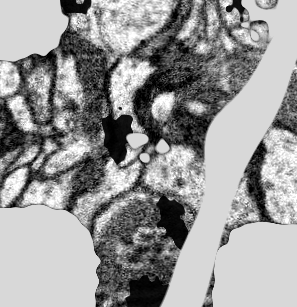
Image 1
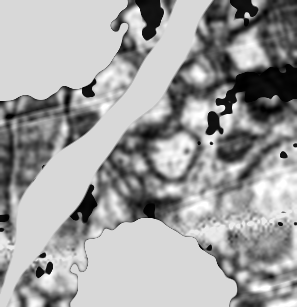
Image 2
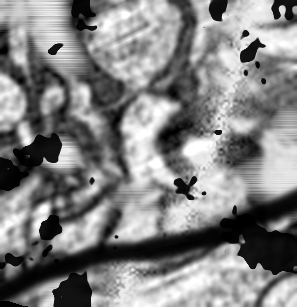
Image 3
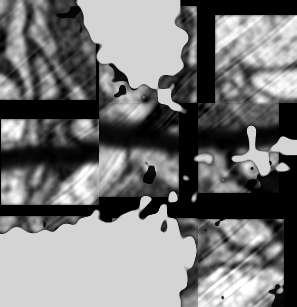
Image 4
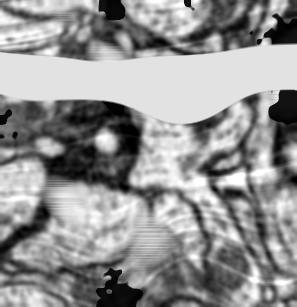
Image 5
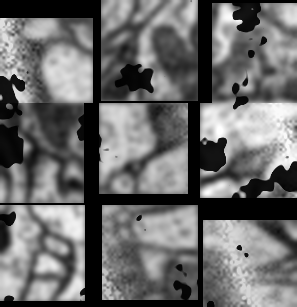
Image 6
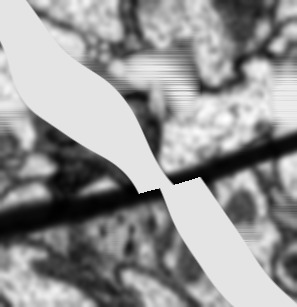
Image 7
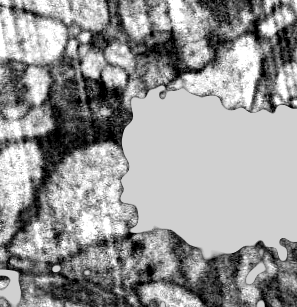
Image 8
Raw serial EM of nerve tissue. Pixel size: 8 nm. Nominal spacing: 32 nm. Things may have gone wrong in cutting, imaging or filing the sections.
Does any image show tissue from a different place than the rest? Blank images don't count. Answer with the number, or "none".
2

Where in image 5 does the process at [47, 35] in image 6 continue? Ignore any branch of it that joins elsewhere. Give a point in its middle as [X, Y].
[50, 149]

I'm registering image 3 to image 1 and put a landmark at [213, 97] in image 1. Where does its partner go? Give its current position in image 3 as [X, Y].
[248, 111]

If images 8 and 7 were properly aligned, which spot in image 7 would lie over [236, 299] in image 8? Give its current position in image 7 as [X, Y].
[208, 296]

